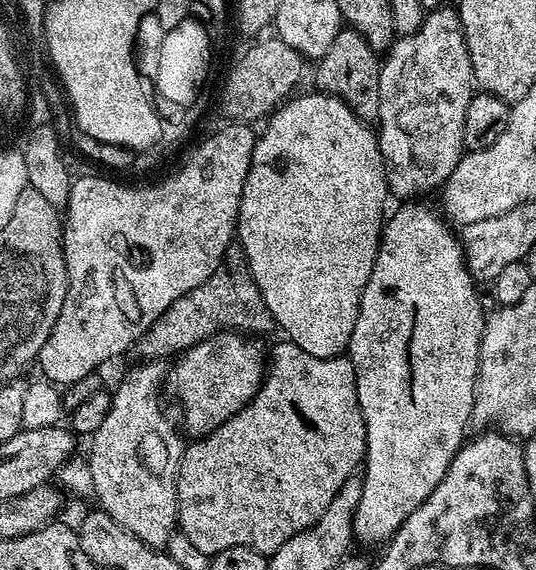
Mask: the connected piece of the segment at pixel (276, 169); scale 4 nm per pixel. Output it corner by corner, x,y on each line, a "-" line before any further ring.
299,93
283,102
273,114
269,115
268,121
265,123
267,126
257,135
248,180
244,180
244,192
240,196
236,242
237,245
240,244
246,249
244,258
250,267
250,274
256,280
256,284
264,296
264,304
268,304
275,323
280,327
280,330
282,326
283,332
286,333
283,335
300,348
304,348
304,352
312,352
312,356
336,358
347,353
362,293
368,284
368,276
372,276
372,264
376,264
378,243
382,240
384,215
387,213
388,187
386,185
386,165
378,147
377,133
362,119
355,116
350,105
344,100
340,100
334,94
313,93
302,95

